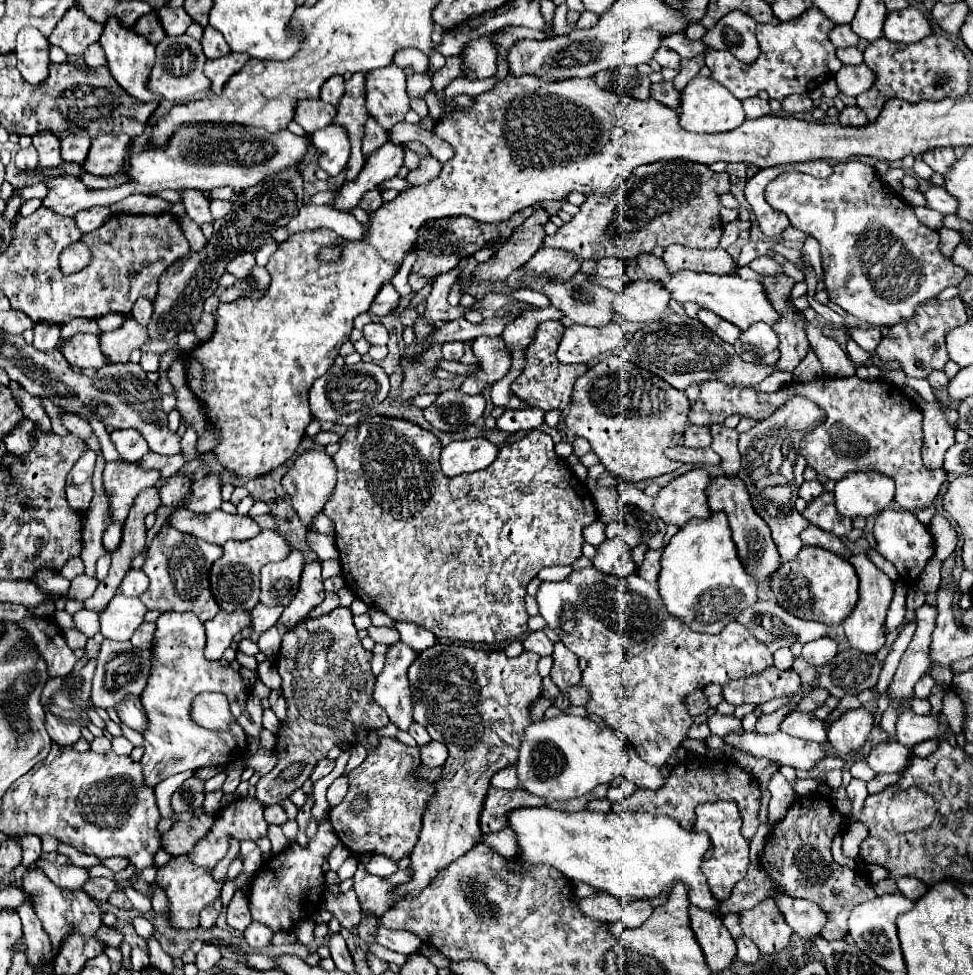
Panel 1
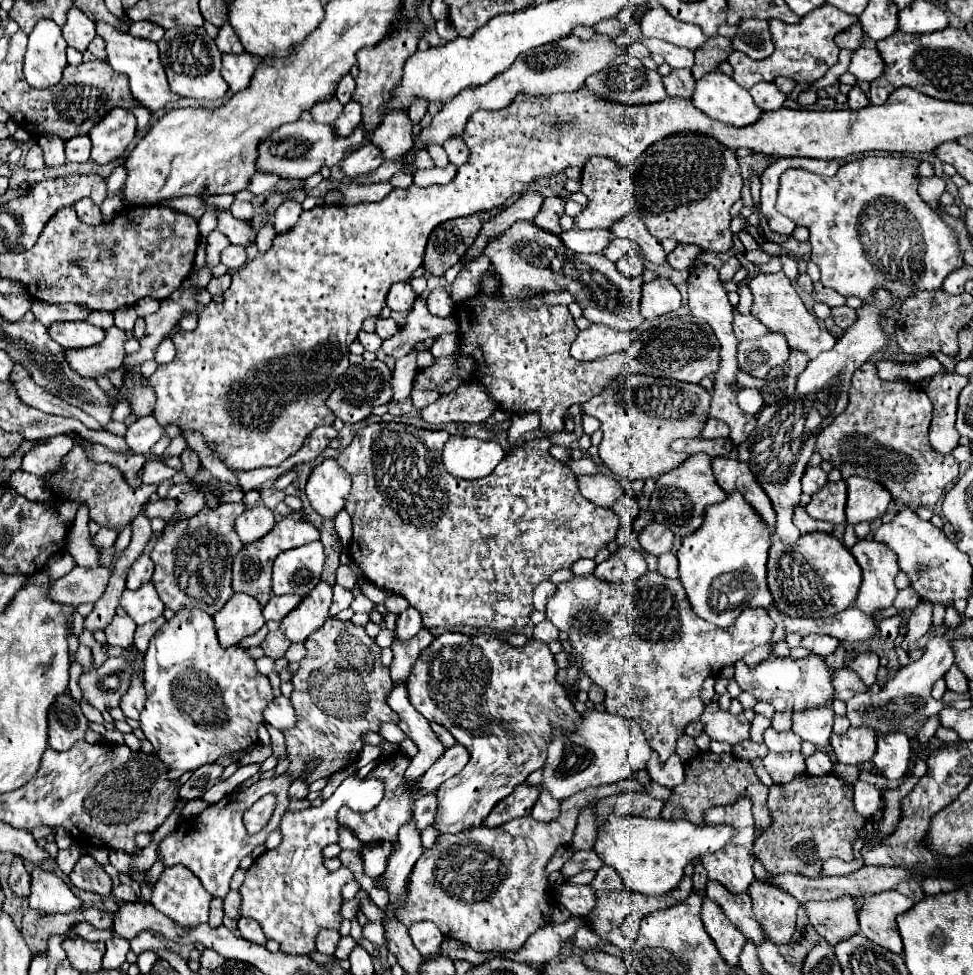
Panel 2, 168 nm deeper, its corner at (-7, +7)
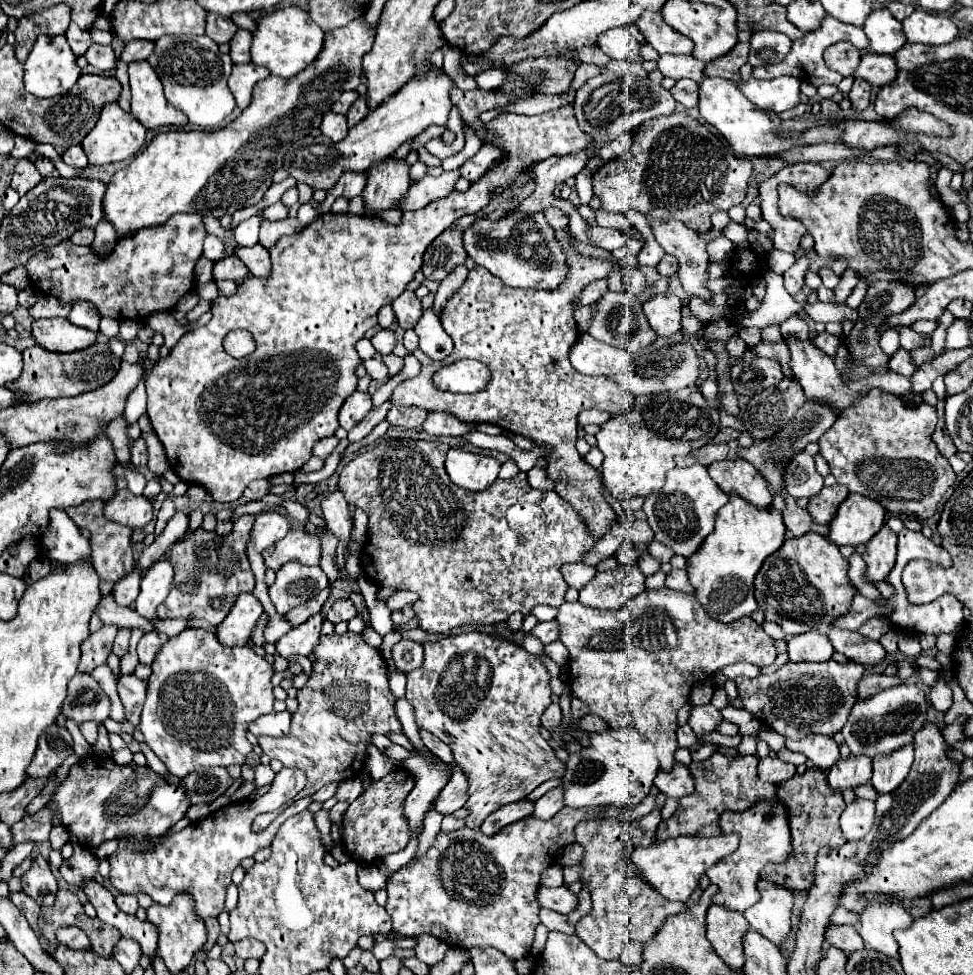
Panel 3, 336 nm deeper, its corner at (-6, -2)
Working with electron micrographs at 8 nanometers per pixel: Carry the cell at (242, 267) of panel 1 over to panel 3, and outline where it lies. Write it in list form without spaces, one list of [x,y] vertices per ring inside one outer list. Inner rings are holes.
[[[231,255],[215,263],[213,269],[215,279],[231,279],[231,281],[243,281],[249,275],[249,269],[239,261],[239,257]]]

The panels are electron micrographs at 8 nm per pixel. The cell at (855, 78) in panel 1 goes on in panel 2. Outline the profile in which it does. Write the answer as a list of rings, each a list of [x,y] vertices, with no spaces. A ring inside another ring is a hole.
[[[858,48],[852,54],[848,72],[852,72],[858,78],[858,82],[872,82],[884,72],[884,60],[876,48]]]

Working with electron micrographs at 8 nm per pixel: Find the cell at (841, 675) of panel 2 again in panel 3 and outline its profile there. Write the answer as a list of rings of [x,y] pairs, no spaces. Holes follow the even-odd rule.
[[[865,675],[861,681],[859,681],[859,689],[857,689],[857,699],[865,699],[865,697],[871,697],[887,687],[893,687],[893,685],[899,685],[901,679],[899,677],[889,677],[889,675]]]

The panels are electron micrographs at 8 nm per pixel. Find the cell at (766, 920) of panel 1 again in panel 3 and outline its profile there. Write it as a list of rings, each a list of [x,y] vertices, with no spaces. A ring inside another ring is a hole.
[[[763,879],[757,883],[757,891],[761,899],[743,915],[755,931],[759,931],[771,943],[781,945],[791,931],[793,893],[781,885]]]

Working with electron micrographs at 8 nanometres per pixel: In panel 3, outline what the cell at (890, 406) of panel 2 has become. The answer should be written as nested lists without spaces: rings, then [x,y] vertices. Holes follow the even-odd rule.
[[[871,389],[865,397],[855,399],[817,443],[831,467],[831,475],[851,493],[879,501],[895,515],[927,519],[935,513],[945,491],[955,483],[949,461],[943,459],[931,439],[935,425],[935,407],[927,403],[913,407],[895,395]]]

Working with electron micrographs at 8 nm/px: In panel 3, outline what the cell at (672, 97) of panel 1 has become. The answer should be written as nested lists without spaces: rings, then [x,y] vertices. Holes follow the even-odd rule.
[[[679,79],[673,87],[671,87],[671,95],[677,103],[685,105],[687,109],[697,107],[697,99],[699,99],[699,87],[695,81],[691,79]]]

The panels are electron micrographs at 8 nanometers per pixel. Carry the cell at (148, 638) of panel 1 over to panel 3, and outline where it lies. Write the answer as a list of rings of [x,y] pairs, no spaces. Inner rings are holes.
[[[145,633],[137,645],[137,653],[139,653],[139,661],[145,665],[151,665],[151,661],[155,659],[155,653],[159,651],[159,645],[163,645],[169,637],[163,633]]]

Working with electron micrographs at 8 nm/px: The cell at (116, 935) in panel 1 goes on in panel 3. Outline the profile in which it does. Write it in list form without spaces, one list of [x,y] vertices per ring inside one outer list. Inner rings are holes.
[[[63,927],[57,931],[57,943],[67,945],[69,949],[89,949],[89,939],[79,927]]]

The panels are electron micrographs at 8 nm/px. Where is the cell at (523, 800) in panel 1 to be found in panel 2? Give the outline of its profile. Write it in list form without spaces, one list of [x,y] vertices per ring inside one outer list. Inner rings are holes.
[[[520,784],[510,796],[506,796],[504,800],[500,800],[500,804],[496,804],[496,808],[492,808],[492,812],[488,814],[488,818],[484,820],[484,826],[496,828],[496,826],[502,826],[502,824],[510,822],[512,818],[528,816],[530,810],[532,810],[532,806],[536,804],[540,792],[542,790],[538,786]]]

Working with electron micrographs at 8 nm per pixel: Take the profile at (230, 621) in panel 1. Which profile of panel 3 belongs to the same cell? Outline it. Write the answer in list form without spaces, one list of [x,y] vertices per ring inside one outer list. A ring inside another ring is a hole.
[[[243,593],[237,597],[229,615],[217,627],[217,639],[223,647],[249,647],[253,643],[253,629],[263,613],[261,603],[253,597],[253,593]]]

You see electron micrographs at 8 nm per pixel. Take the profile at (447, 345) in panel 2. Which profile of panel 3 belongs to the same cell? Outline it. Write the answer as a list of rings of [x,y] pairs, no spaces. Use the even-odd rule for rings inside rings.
[[[433,309],[423,313],[419,323],[415,325],[415,333],[419,335],[419,349],[431,359],[445,359],[453,351],[453,341],[445,333]]]

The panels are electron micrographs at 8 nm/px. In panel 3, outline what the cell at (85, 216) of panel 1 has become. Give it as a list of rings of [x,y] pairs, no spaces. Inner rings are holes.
[[[77,229],[75,233],[73,233],[73,237],[71,237],[71,241],[75,243],[75,245],[91,245],[93,243],[93,229]]]

